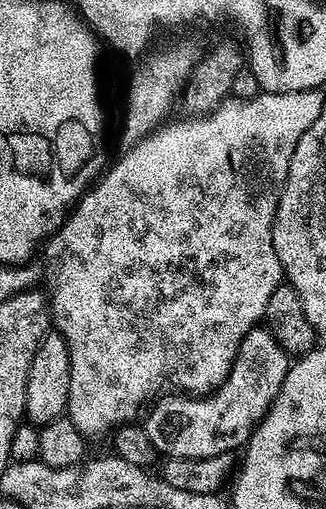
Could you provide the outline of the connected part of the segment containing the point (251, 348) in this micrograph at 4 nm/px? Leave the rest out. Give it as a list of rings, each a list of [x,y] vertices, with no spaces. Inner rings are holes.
[[[257,328],[246,332],[242,344],[236,350],[230,372],[219,387],[203,396],[168,392],[151,403],[152,411],[142,418],[142,425],[150,444],[154,444],[157,455],[167,455],[169,458],[209,458],[239,451],[256,430],[257,424],[264,419],[264,413],[272,407],[278,388],[282,388],[282,380],[286,380],[289,365],[289,354],[274,340],[268,329]]]

